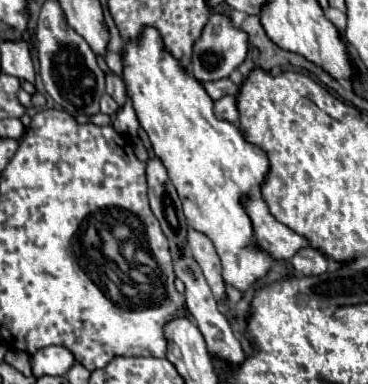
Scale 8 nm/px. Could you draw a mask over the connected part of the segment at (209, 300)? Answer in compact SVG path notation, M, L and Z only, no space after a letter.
M182 251L182 253L178 255L178 259L174 259L174 273L176 273L176 277L186 285L186 293L184 293L184 297L186 297L186 309L188 309L190 317L194 319L194 323L198 325L198 329L202 331L202 335L204 335L204 339L206 339L206 345L208 345L208 351L210 351L214 357L224 357L224 359L230 361L230 363L242 363L244 351L242 351L242 347L240 347L240 341L234 337L226 315L222 315L222 313L218 311L216 299L214 299L214 295L212 295L212 291L210 291L210 287L208 287L208 283L206 283L206 277L202 275L202 269L198 267L196 259L194 259L192 255L188 255L188 253Z

